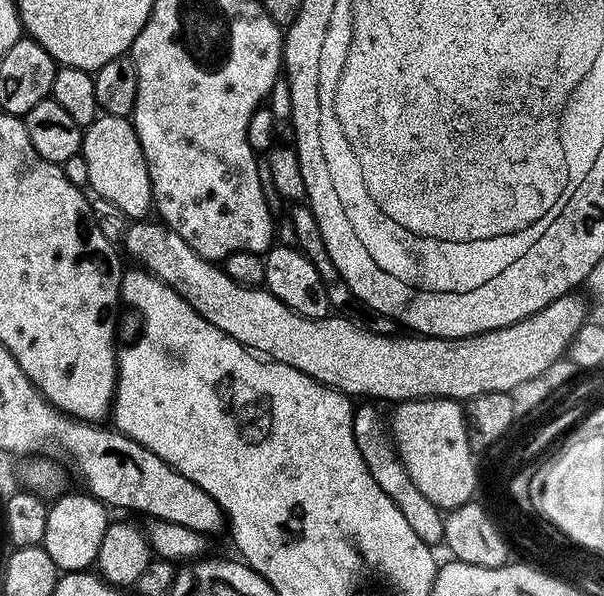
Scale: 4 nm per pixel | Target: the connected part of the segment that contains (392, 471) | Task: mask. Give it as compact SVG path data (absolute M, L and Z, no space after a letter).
M361 406L355 408L355 441L359 444L369 474L373 474L377 486L381 486L381 490L385 490L385 494L397 506L397 510L401 510L401 514L405 514L405 522L409 522L409 526L413 526L413 534L417 534L417 538L421 538L421 542L425 542L428 546L442 545L444 513L438 506L428 502L421 494L421 490L417 490L417 486L413 486L392 441L385 435L384 425L383 428L379 425L377 409L361 408Z

